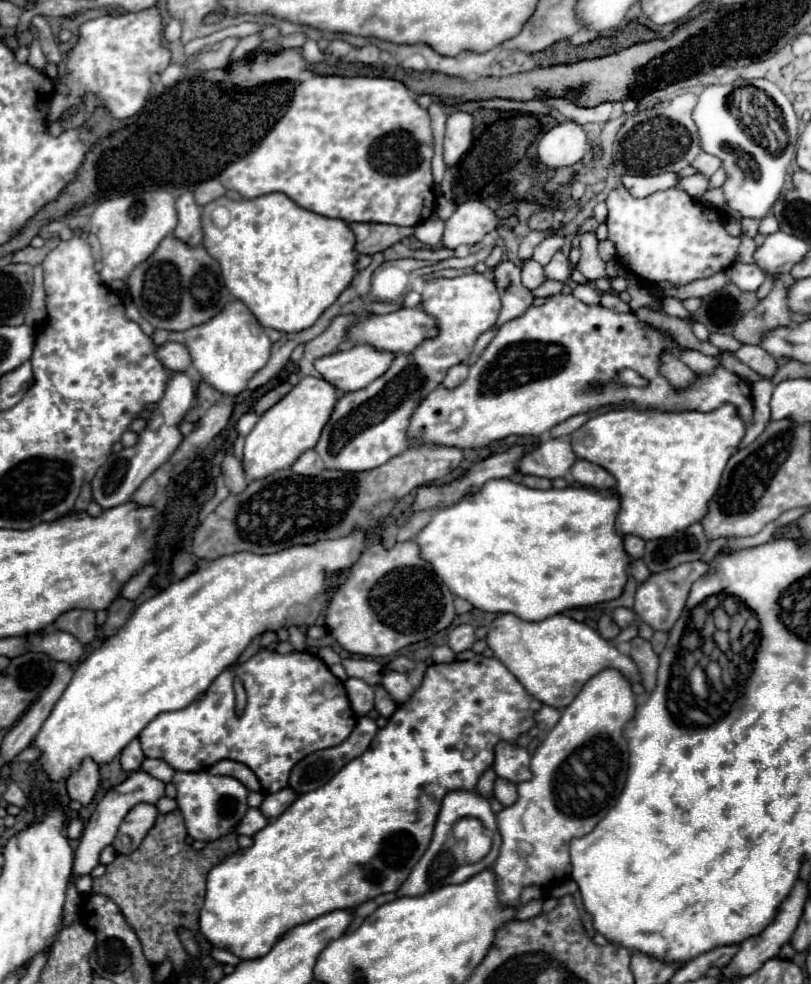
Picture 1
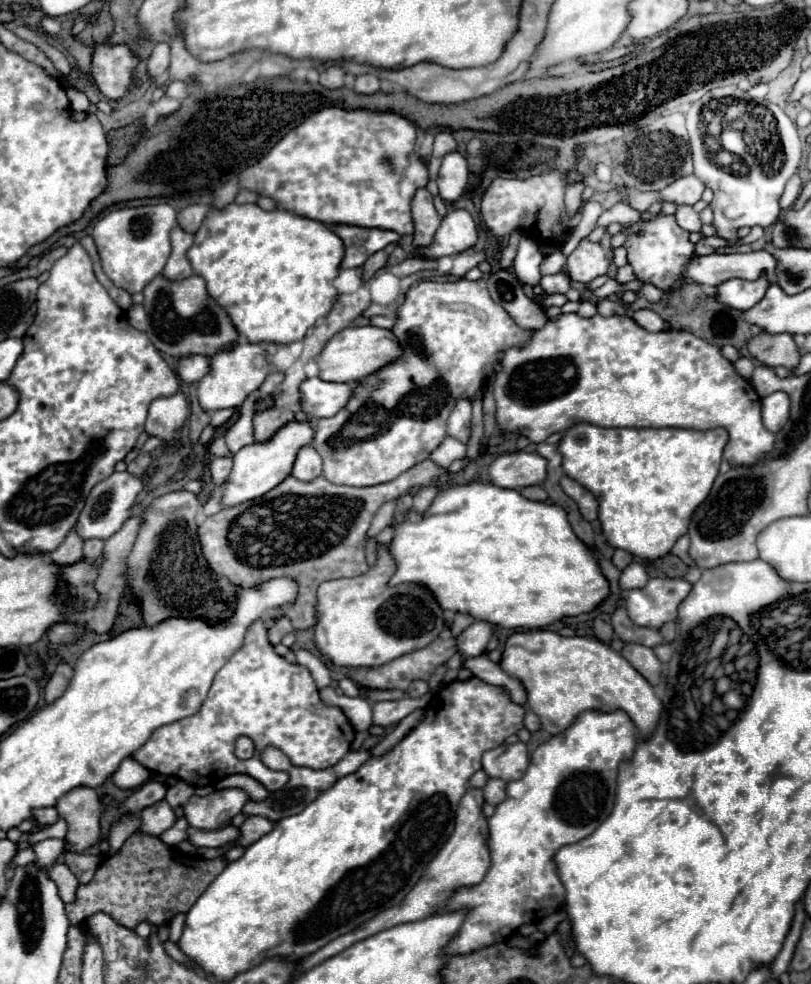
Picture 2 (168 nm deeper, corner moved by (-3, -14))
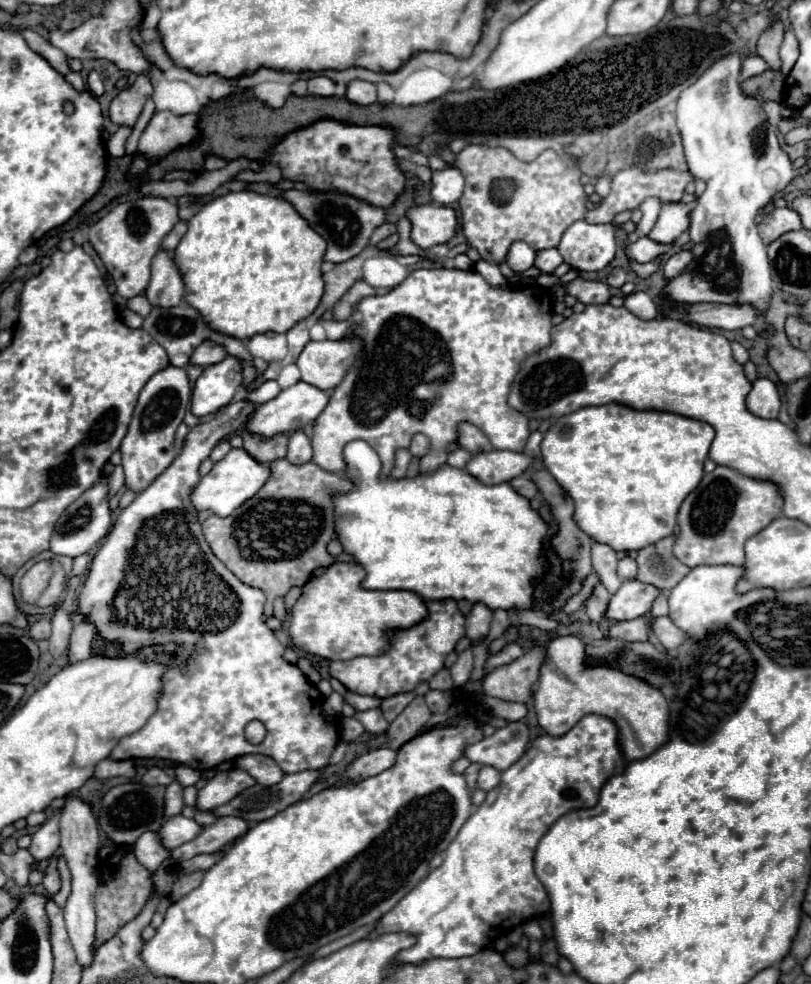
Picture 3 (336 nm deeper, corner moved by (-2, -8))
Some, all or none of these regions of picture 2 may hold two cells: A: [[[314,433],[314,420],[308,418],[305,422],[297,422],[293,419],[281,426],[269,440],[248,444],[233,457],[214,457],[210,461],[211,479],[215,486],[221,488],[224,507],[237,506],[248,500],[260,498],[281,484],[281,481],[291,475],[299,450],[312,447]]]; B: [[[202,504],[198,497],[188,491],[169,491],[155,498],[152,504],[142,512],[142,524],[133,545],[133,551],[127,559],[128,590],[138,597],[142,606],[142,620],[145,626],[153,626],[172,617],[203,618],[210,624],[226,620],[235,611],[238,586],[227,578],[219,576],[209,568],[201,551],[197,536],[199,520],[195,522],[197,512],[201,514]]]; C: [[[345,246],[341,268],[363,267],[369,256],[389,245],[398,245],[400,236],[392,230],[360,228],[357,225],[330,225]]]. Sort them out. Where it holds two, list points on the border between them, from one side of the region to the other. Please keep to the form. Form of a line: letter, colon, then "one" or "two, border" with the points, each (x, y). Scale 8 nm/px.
A: two, border (232, 457), (231, 471), (221, 487)
B: one
C: one

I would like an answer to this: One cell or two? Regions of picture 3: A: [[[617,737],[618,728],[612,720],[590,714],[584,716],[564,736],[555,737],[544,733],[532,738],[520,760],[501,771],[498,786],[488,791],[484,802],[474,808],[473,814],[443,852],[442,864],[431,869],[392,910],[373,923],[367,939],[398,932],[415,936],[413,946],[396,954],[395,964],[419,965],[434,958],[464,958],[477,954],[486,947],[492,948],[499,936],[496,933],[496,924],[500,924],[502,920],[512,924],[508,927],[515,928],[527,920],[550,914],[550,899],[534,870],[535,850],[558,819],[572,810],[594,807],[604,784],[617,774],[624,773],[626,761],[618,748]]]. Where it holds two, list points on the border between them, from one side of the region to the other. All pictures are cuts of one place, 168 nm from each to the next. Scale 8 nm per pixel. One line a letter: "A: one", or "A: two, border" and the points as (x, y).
A: one

